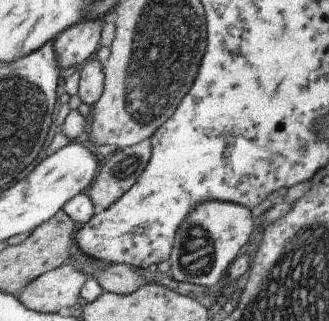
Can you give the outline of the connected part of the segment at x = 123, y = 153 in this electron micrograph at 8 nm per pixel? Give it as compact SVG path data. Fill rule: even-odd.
M147 137L136 145L122 148L105 162L101 172L87 188L96 210L108 209L117 202L139 178L152 155L152 138Z

